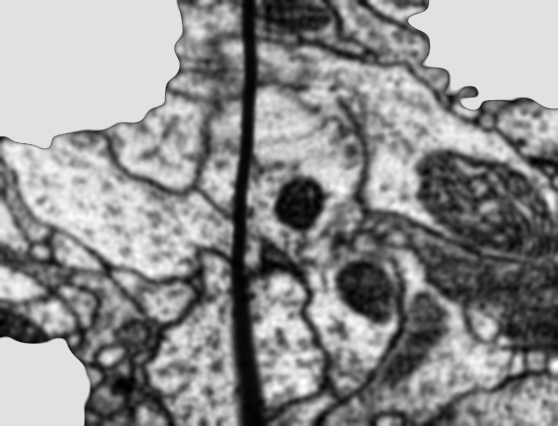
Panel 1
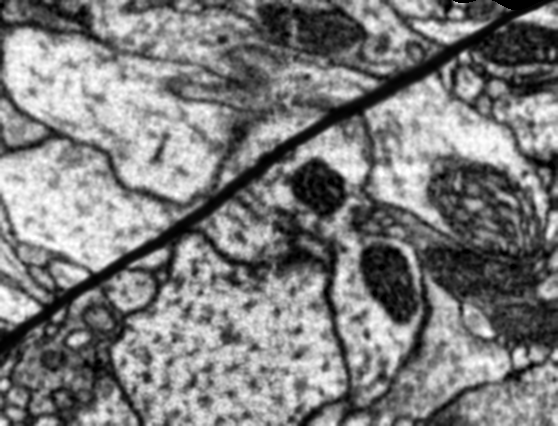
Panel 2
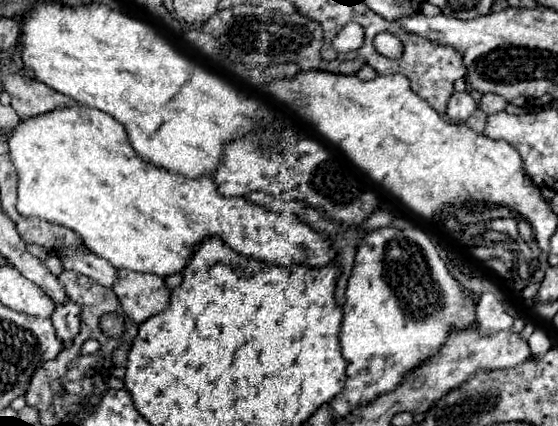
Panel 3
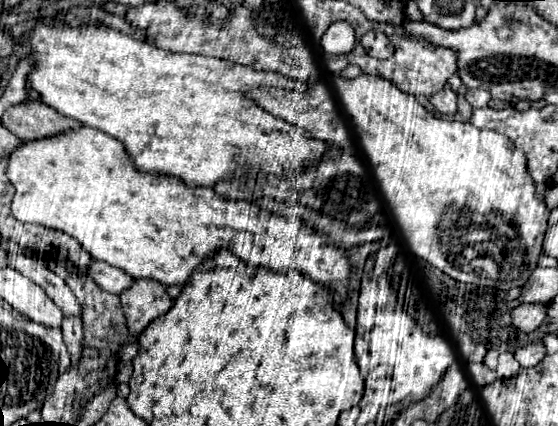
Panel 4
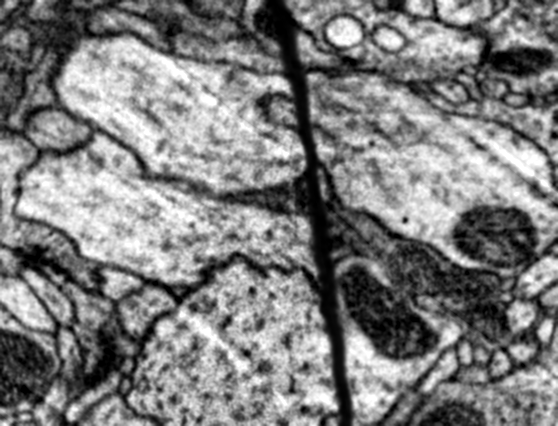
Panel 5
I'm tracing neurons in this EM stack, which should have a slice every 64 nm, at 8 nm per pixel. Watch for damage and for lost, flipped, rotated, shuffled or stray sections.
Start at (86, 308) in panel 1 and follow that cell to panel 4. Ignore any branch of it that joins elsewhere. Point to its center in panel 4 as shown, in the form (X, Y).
(73, 330)

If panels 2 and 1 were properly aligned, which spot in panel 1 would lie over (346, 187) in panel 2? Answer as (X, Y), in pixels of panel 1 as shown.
(325, 199)

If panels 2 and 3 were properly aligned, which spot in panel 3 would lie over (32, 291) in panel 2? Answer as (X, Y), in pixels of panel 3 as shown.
(33, 273)

